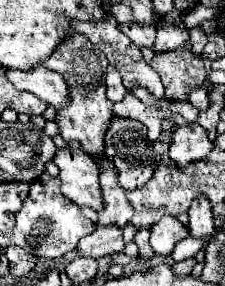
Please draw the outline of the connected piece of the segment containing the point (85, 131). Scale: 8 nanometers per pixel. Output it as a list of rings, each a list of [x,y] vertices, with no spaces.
[[[73,32],[41,64],[63,74],[63,78],[69,82],[69,88],[71,88],[71,104],[65,110],[61,110],[55,118],[55,122],[59,124],[63,140],[65,142],[73,142],[73,140],[81,142],[83,150],[95,152],[97,154],[95,160],[99,160],[99,156],[105,150],[103,134],[105,134],[105,130],[113,118],[113,112],[111,112],[113,104],[105,98],[105,70],[107,70],[105,54],[101,54],[101,50],[95,44],[91,44],[85,36]]]

